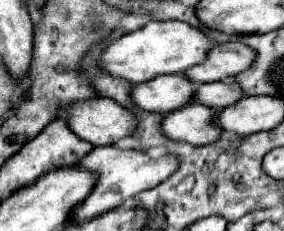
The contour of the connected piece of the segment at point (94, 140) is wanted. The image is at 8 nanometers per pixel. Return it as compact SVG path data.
M111 98L75 102L67 108L69 128L93 146L109 146L137 130L137 116Z

